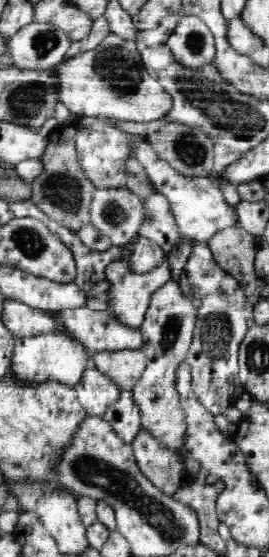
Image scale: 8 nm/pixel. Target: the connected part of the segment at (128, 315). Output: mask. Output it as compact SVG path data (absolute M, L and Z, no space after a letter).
M126 254L123 258L112 260L106 270L107 279L109 280L109 296L105 301L107 304L107 312L115 319L119 325L131 329L131 331L140 331L143 325L144 317L149 306L149 296L155 288L163 286L169 281L169 273L166 264L157 266L153 272L137 273L130 266L130 254Z

